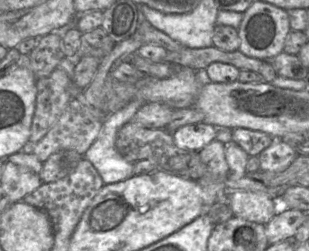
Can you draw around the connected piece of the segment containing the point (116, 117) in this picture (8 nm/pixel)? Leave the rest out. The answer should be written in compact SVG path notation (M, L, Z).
M132 99L120 110L107 115L97 139L83 155L98 171L104 184L124 181L134 176L134 163L126 161L119 154L115 139L117 132L133 119L144 103L143 100Z

